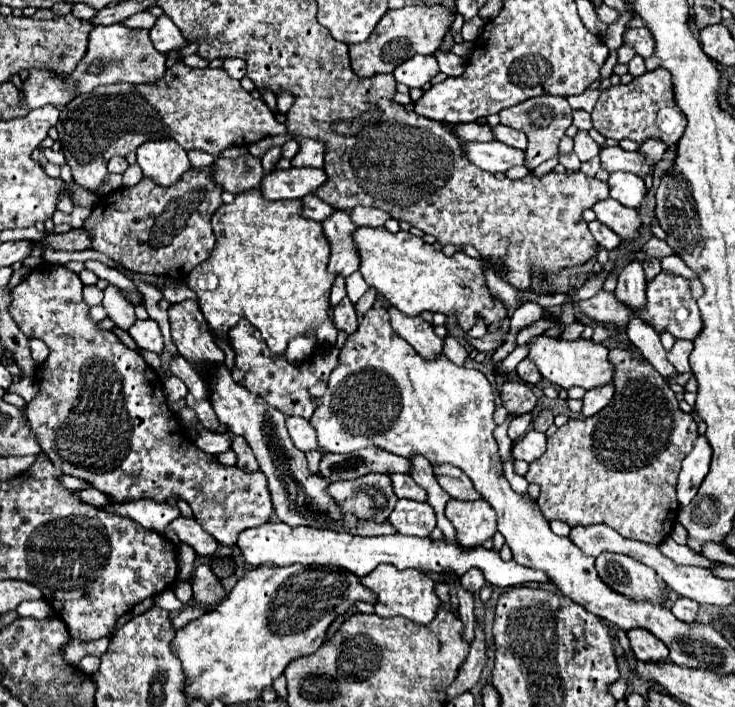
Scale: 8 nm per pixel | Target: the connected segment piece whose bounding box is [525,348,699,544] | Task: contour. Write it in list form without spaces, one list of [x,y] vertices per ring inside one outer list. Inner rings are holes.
[[[613,348],[609,352],[609,360],[613,362],[613,366],[617,368],[617,376],[615,376],[615,388],[617,388],[617,394],[621,394],[621,410],[601,410],[601,414],[596,414],[585,420],[569,420],[565,426],[557,428],[557,431],[551,438],[547,438],[547,450],[541,458],[537,458],[535,462],[529,464],[529,472],[525,474],[525,480],[531,482],[531,484],[539,484],[541,486],[541,494],[537,498],[537,504],[543,512],[543,516],[547,520],[563,520],[567,522],[569,526],[577,526],[577,524],[583,524],[583,526],[589,526],[589,524],[605,524],[609,528],[613,528],[615,532],[619,532],[623,538],[635,538],[635,540],[641,540],[641,542],[647,542],[647,544],[661,544],[673,530],[673,524],[677,522],[677,510],[679,510],[679,502],[675,498],[675,486],[677,486],[677,476],[679,476],[679,470],[681,470],[681,462],[683,458],[689,454],[689,450],[693,448],[695,440],[697,440],[697,424],[693,420],[691,414],[685,414],[679,406],[677,406],[677,398],[673,394],[673,390],[669,388],[669,384],[665,382],[665,378],[661,378],[661,374],[645,360],[637,360],[637,356],[631,356],[627,350],[621,350],[621,348]],[[594,438],[599,440],[615,440],[615,442],[605,442],[605,444],[611,444],[607,448],[594,448]]]

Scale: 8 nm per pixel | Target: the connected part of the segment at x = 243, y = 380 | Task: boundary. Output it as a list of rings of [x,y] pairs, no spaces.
[[[247,320],[235,324],[229,334],[229,344],[235,352],[235,364],[231,368],[231,376],[237,384],[245,386],[251,394],[261,396],[269,406],[277,408],[285,416],[301,416],[309,420],[315,408],[321,404],[321,396],[327,390],[327,380],[333,368],[339,364],[339,348],[335,344],[321,344],[305,362],[289,364],[285,354],[271,354],[261,332],[251,326]]]

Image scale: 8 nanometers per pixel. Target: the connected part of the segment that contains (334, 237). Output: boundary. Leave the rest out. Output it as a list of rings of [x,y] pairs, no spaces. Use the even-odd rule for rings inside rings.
[[[341,210],[323,222],[323,230],[331,244],[329,272],[347,278],[359,268],[359,250],[353,242],[353,232],[357,230],[357,226],[349,218],[349,214]]]

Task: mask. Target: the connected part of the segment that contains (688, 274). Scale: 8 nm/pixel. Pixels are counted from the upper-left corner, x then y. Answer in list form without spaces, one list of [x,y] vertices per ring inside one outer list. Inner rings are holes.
[[[667,256],[667,258],[663,258],[663,260],[661,260],[661,266],[663,266],[663,270],[673,272],[673,274],[677,274],[677,276],[685,276],[685,278],[689,278],[689,280],[697,278],[697,274],[695,274],[689,266],[685,266],[685,262],[683,262],[681,258],[677,258],[677,256]]]

